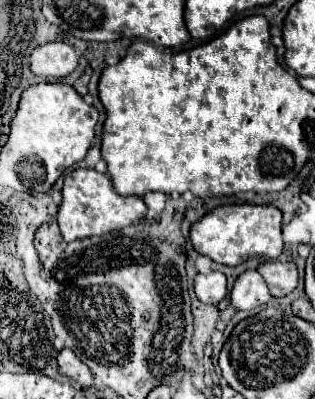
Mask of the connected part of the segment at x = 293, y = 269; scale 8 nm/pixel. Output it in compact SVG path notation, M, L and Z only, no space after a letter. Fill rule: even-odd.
M267 260L257 266L257 272L265 278L271 296L287 296L297 286L297 266L293 262Z

